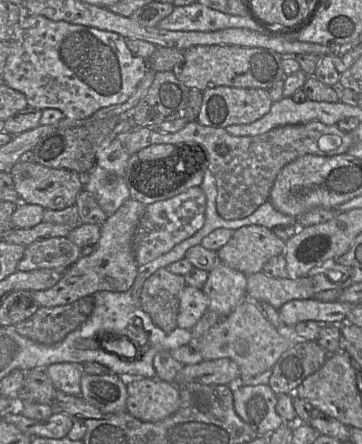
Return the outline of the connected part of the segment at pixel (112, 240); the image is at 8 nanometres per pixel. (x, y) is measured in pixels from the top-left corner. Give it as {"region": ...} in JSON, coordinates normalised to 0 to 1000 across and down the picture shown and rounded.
{"region":[[[365,446],[351,448],[276,507],[276,536],[262,563],[243,577],[224,577],[196,599],[171,610],[163,633],[130,653],[86,655],[86,667],[119,691],[155,691],[196,685],[224,671],[254,667],[276,655],[345,658],[367,640],[381,595],[365,563],[365,538],[398,468]]]}

